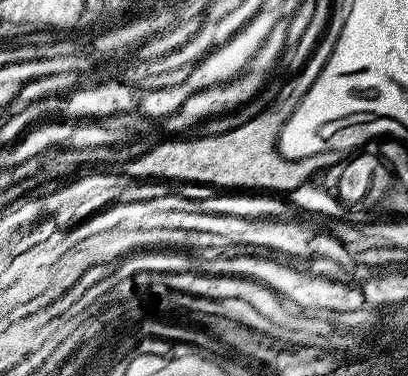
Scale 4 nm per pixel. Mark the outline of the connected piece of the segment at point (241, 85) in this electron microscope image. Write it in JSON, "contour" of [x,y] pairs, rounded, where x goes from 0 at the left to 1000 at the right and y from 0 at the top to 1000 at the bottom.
{"contour":[[[686,59],[664,77],[664,88],[654,90],[654,104],[645,109],[632,138],[615,152],[610,170],[571,210],[561,210],[551,221],[522,223],[512,234],[488,237],[468,250],[468,258],[458,261],[458,269],[441,279],[439,290],[397,306],[390,316],[397,362],[451,362],[456,354],[471,351],[483,330],[502,319],[522,316],[532,306],[551,306],[586,285],[610,279],[654,231],[654,223],[662,218],[657,215],[659,197],[667,194],[669,176],[674,184],[686,170],[689,152],[703,133],[703,117],[711,112],[711,104],[708,82],[699,69],[696,59]]]}

